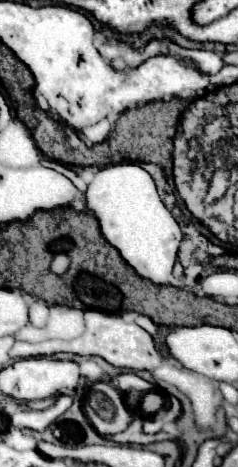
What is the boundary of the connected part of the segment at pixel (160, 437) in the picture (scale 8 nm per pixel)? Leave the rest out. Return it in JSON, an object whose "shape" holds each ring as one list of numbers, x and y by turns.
{"shape":[[136,417,130,427,122,433,116,433,114,437,110,437,116,443,154,443,154,441,168,441,172,439,168,433,154,433,154,435,146,435,142,431,142,417]]}

